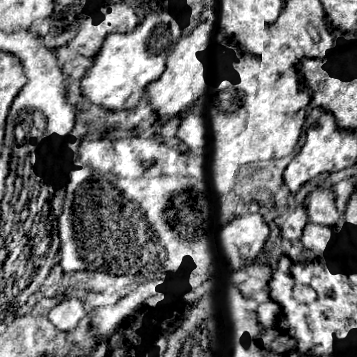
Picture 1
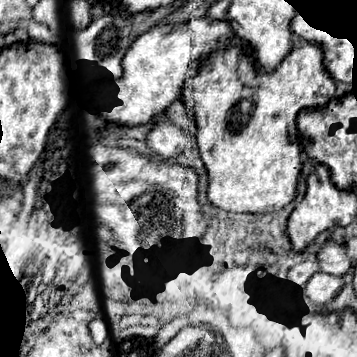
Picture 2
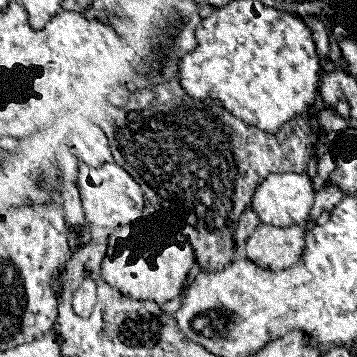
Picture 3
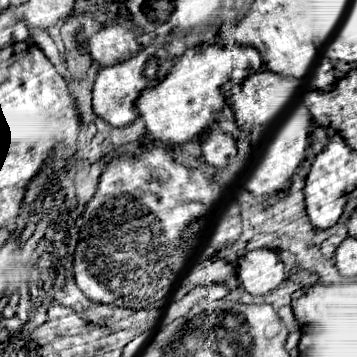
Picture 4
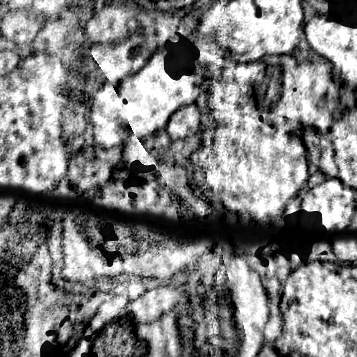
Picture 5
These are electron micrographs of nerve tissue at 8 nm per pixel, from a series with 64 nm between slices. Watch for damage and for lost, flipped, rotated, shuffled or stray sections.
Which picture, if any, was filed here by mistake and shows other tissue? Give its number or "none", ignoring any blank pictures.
3

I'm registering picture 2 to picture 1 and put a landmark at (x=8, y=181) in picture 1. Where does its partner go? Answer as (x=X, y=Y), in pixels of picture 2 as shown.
(x=38, y=192)

